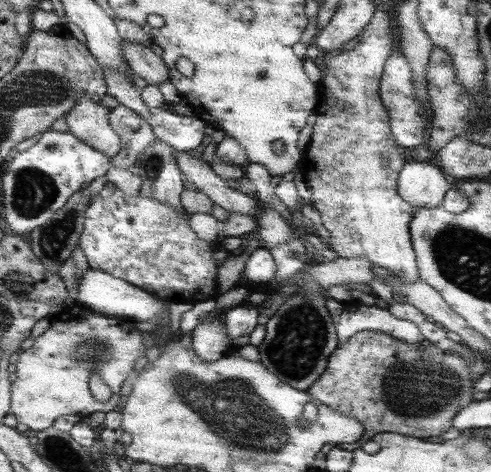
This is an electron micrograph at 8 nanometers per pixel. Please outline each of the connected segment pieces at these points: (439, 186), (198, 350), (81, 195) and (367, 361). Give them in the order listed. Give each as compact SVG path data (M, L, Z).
M427 160L407 161L398 177L398 194L417 209L434 208L450 190L450 178Z
M215 311L200 317L192 336L194 352L204 362L214 362L222 358L232 344L232 340L226 336L222 314Z
M101 176L92 181L87 188L77 190L70 198L67 198L66 204L62 208L52 214L46 225L37 226L30 231L32 252L40 260L40 264L50 272L56 273L60 266L72 256L74 247L80 242L83 224L86 220L86 209L108 182L109 180L105 176Z
M365 330L337 347L328 357L324 372L307 392L314 401L362 423L364 432L360 439L336 445L354 451L374 434L388 432L378 428L402 428L392 432L421 439L444 434L453 426L458 412L474 401L475 381L464 359L457 354L444 352L434 345L408 344L381 332Z

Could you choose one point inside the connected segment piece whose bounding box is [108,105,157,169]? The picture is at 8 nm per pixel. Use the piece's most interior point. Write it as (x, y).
(136, 135)

